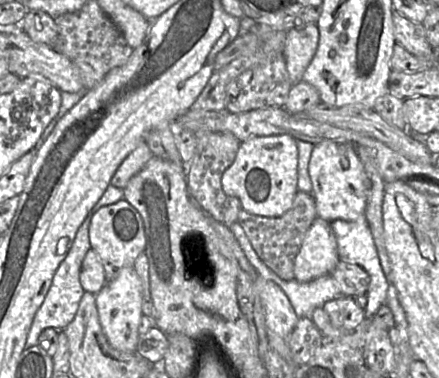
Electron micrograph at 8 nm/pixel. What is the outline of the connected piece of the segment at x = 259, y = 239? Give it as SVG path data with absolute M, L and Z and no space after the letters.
M297 191L292 206L280 217L263 217L241 209L237 223L244 229L260 260L282 280L294 280L294 259L305 234L317 217L312 193Z

